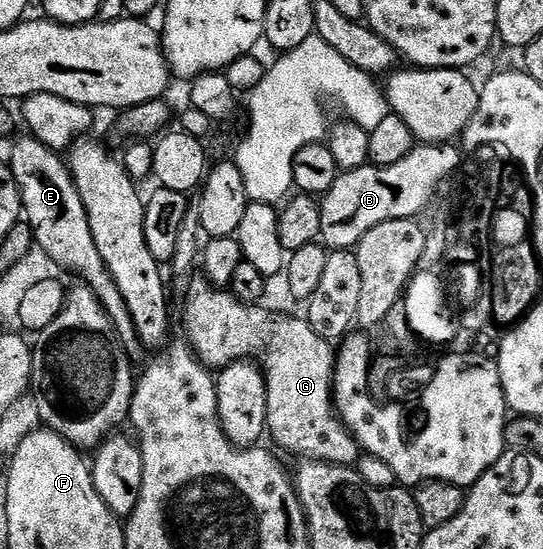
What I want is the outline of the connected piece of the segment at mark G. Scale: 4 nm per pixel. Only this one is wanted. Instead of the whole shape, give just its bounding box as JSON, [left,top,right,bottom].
[185,285,363,467]

